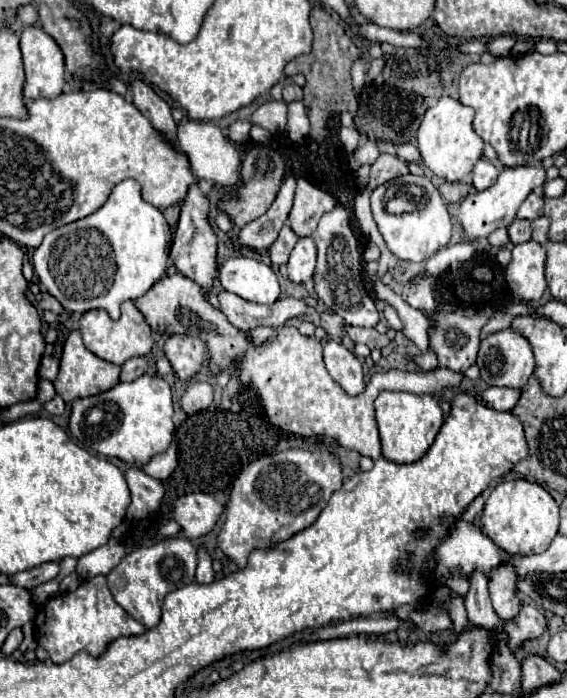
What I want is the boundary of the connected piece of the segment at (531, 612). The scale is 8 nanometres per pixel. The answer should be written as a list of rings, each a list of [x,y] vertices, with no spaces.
[[[523,604],[521,614],[513,622],[505,624],[505,632],[509,632],[509,644],[513,644],[513,648],[521,646],[529,638],[541,636],[545,628],[547,628],[545,612],[533,604]]]

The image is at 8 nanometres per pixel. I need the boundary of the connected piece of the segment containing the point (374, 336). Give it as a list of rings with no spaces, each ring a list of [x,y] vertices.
[[[345,326],[345,332],[347,336],[353,340],[353,342],[363,342],[367,344],[369,348],[383,348],[387,346],[389,338],[385,334],[379,334],[377,330],[373,328],[359,328],[359,326]]]

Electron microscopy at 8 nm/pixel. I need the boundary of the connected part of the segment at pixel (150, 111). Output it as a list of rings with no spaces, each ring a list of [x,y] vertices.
[[[133,80],[131,92],[133,92],[133,104],[141,110],[141,114],[147,116],[159,132],[165,132],[173,144],[177,144],[177,124],[171,116],[169,104],[143,80]]]

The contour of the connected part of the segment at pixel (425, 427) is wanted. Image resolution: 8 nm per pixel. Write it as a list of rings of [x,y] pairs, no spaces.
[[[381,392],[375,400],[375,412],[377,412],[383,458],[395,464],[417,462],[429,450],[443,424],[443,412],[435,396],[431,394],[415,396],[409,392]]]

